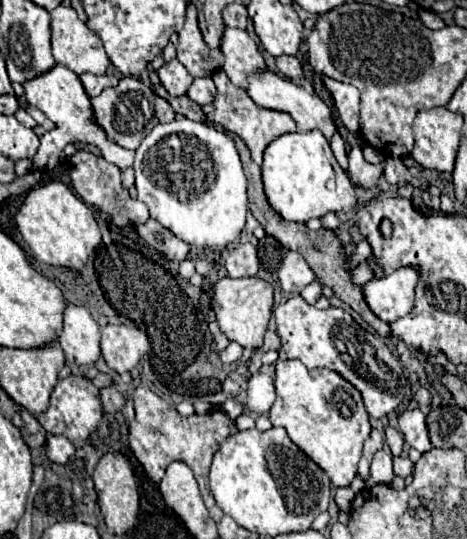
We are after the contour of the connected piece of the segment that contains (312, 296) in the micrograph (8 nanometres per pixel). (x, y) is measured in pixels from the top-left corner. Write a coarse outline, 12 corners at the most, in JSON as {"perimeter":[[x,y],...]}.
{"perimeter":[[317,282],[301,292],[307,304],[315,304],[321,296]]}

